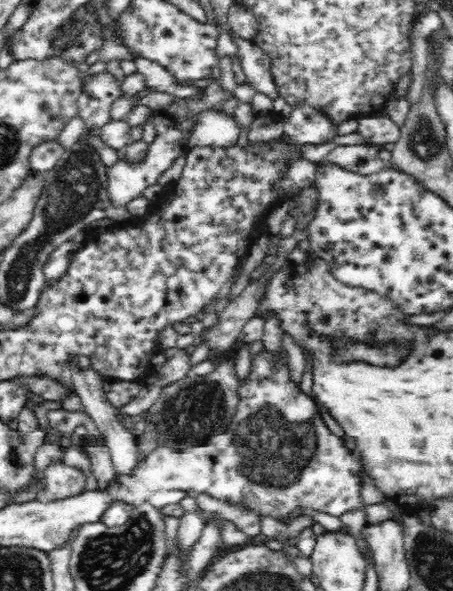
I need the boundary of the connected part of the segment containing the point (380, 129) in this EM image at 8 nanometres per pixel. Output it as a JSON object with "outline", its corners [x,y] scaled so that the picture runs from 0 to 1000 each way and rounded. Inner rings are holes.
{"outline":[[[808,195],[790,203],[788,225],[797,227],[812,245],[841,250],[845,244],[874,242],[885,230],[883,213],[848,195]]]}

